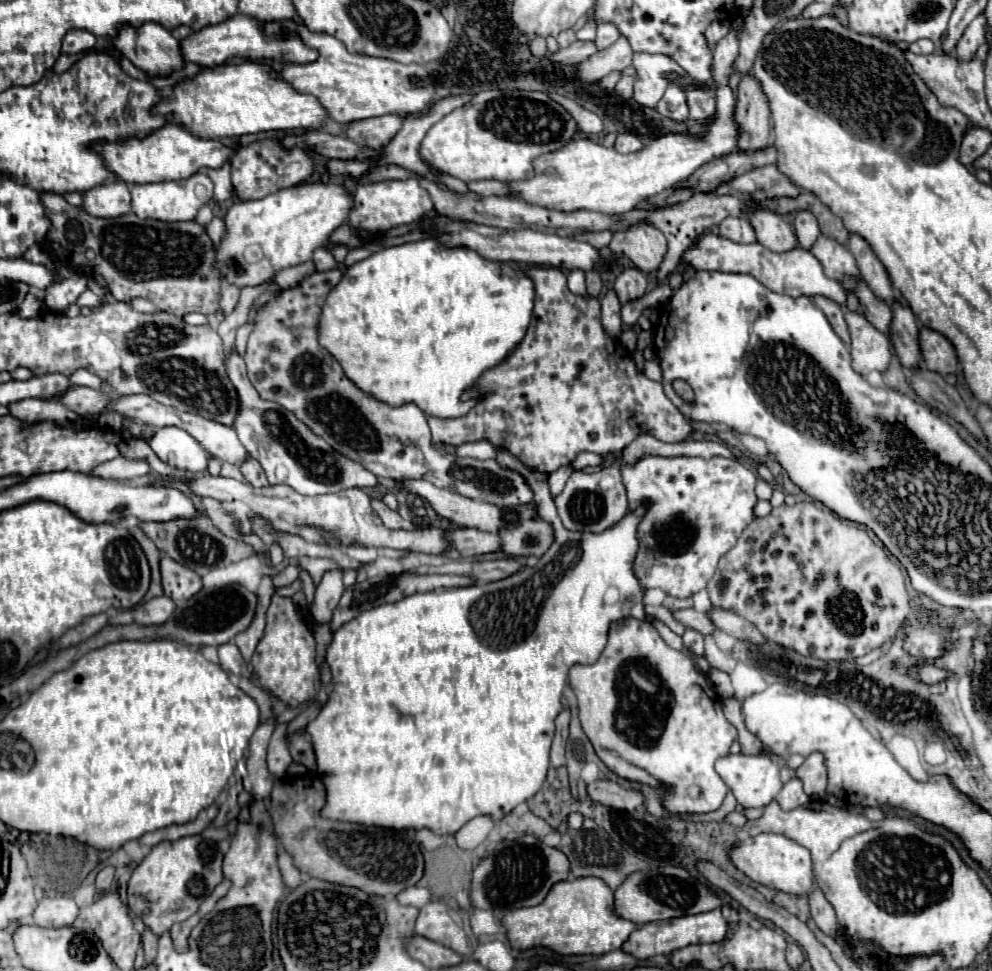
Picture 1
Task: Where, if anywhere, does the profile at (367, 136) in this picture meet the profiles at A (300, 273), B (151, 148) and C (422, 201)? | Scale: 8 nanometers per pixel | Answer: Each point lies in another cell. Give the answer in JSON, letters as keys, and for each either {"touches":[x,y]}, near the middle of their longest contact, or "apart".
{"A":"apart","B":"apart","C":"apart"}

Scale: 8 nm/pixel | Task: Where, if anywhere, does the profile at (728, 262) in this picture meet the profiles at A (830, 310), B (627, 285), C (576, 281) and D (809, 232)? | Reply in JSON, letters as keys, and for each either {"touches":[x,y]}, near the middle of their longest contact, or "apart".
{"A":{"touches":[829,299]},"B":"apart","C":"apart","D":{"touches":[803,248]}}

